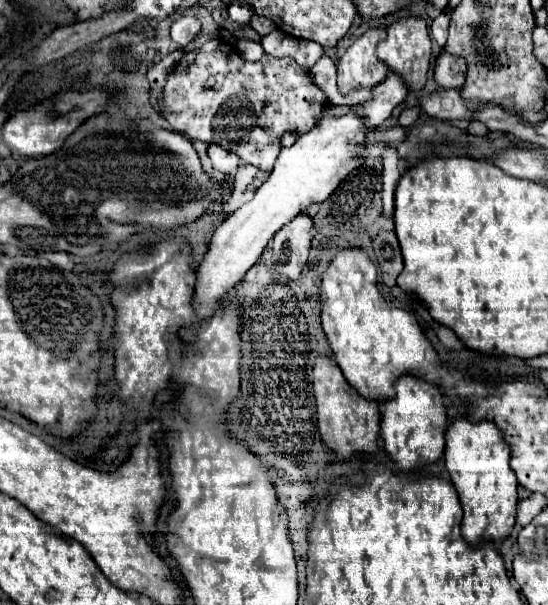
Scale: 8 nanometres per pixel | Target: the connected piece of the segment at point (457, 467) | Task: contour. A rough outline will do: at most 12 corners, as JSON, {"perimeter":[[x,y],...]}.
{"perimeter":[[493,421],[447,427],[445,463],[471,545],[513,529],[517,477]]}

